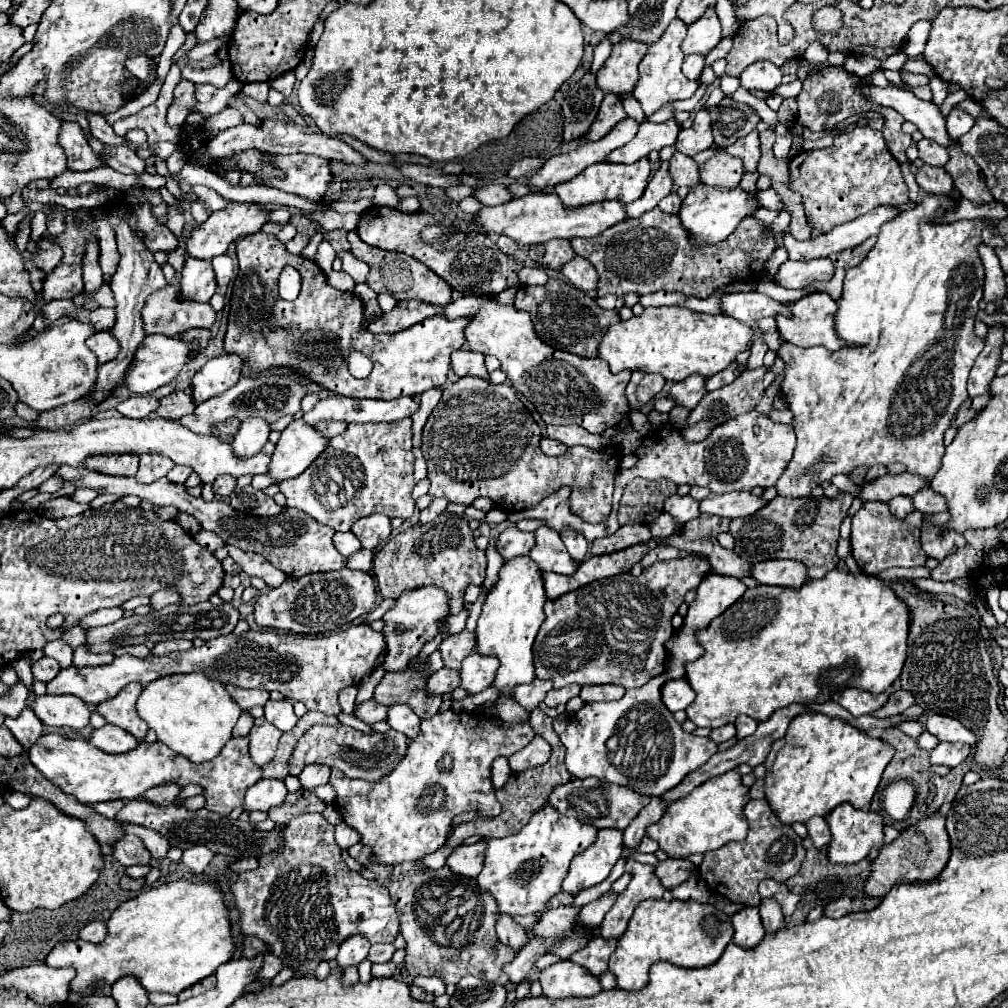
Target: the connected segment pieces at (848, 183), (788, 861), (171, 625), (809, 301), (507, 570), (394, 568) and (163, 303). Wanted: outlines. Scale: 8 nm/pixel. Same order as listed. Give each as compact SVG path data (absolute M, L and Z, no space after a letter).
M856 127L834 139L832 147L802 151L790 157L788 187L802 195L810 231L828 233L836 225L854 221L878 205L902 205L908 201L908 187L902 179L900 165L894 161L880 131Z
M766 799L748 801L744 813L750 825L748 837L744 841L732 841L716 851L704 853L704 861L700 863L698 869L712 891L728 897L734 903L760 905L758 883L768 877L778 883L784 883L786 879L794 877L800 869L800 863L804 861L806 849L802 839L794 833L792 827L778 825L778 819L774 817L774 813L770 813Z
M210 601L202 605L192 605L192 607L182 607L182 605L168 605L158 613L148 613L148 615L130 615L122 617L116 623L104 625L104 627L94 627L86 629L86 643L84 647L90 653L108 653L116 651L122 645L138 645L146 643L148 639L152 643L164 641L164 639L216 639L220 635L232 633L232 629L238 623L238 609L234 609L230 603L222 603L214 607Z
M814 291L814 293L808 293L804 295L802 299L794 301L794 303L788 303L786 305L790 309L790 317L786 315L778 315L776 321L778 321L778 333L784 341L796 345L796 347L814 347L814 345L822 345L830 351L836 351L842 347L842 341L836 337L834 333L834 313L838 309L838 303L828 295L828 293L822 293L822 291Z
M520 557L508 561L500 569L500 579L488 593L476 627L476 653L492 655L500 661L494 683L490 685L498 691L498 697L512 697L512 689L518 683L530 683L536 679L532 663L532 643L544 621L544 603L546 593L540 569L534 565L534 561L528 561L528 557Z
M442 513L432 523L410 527L398 533L396 537L392 537L374 555L372 575L376 577L376 583L384 597L396 597L398 593L412 589L412 587L436 585L448 595L450 611L462 611L466 587L470 583L482 585L484 581L486 553L476 549L474 535L468 527L466 517Z
M178 279L168 285L166 289L160 289L158 293L152 293L142 309L142 321L148 335L162 333L168 337L180 337L182 333L190 329L210 329L216 321L216 313L208 303L196 303L196 301L182 301L178 297Z

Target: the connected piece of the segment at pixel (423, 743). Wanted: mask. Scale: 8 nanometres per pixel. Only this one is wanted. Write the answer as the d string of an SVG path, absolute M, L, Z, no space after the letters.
M451 709L434 715L432 719L424 719L420 725L420 733L408 747L408 753L398 763L394 773L384 775L380 781L370 783L364 779L350 779L338 771L332 771L330 785L336 791L336 805L346 825L356 829L360 833L360 843L370 847L372 863L384 863L384 865L398 865L404 861L416 861L418 857L424 857L428 853L434 853L440 849L448 837L448 831L452 829L452 819L464 811L478 809L482 817L494 817L500 807L494 797L494 787L490 781L490 767L492 761L500 755L510 757L524 745L528 745L534 739L534 731L528 723L500 729L490 719L484 719L473 713L454 712Z

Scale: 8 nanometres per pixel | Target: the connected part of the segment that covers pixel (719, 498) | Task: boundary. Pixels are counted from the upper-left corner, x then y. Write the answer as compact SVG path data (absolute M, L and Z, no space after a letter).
M710 493L704 501L700 501L700 513L736 519L758 511L762 505L766 505L766 501L750 493L724 493L724 495Z

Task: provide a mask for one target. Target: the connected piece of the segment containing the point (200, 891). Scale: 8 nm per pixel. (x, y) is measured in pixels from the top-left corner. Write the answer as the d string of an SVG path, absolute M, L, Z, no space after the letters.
M174 881L160 887L152 887L142 891L138 897L122 903L106 923L106 937L102 943L86 943L82 939L64 941L54 945L54 949L46 957L46 965L50 967L72 967L76 969L76 977L70 981L72 995L96 995L100 989L96 983L114 985L118 979L132 975L140 981L140 985L150 991L178 995L186 987L198 983L200 979L216 973L218 965L226 963L234 953L234 941L230 935L228 913L222 899L222 893L212 883L190 883L190 881Z

